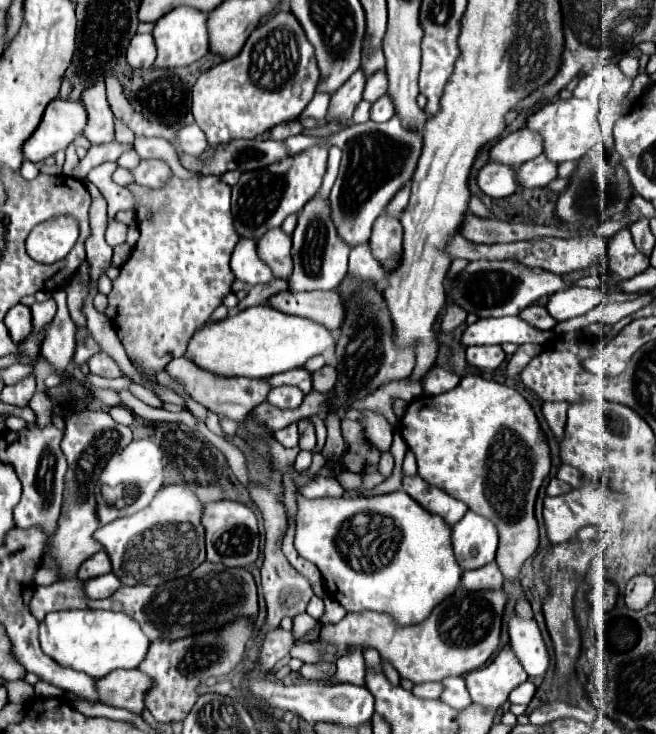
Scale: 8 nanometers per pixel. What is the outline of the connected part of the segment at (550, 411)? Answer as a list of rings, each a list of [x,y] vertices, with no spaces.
[[[552,402],[552,404],[544,404],[542,406],[542,412],[544,412],[544,418],[550,426],[550,430],[554,432],[554,436],[558,440],[562,440],[562,434],[564,434],[564,424],[566,424],[566,410],[570,408],[568,402]]]

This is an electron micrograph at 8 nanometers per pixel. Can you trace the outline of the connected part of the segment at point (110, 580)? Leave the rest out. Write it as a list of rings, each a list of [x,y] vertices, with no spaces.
[[[110,572],[110,574],[104,574],[104,576],[96,576],[88,582],[84,582],[84,594],[92,600],[96,598],[108,598],[112,596],[118,588],[120,588],[120,580]]]

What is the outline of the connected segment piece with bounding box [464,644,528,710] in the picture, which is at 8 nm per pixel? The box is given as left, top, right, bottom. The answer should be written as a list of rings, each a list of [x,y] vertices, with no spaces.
[[[506,644],[490,664],[466,674],[464,680],[472,702],[498,710],[508,700],[510,690],[528,680],[528,674]]]

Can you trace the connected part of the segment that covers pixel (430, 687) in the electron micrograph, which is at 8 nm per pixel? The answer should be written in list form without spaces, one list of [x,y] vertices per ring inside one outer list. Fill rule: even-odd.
[[[426,682],[426,684],[416,684],[412,690],[420,698],[440,698],[442,694],[442,684],[440,682]]]

